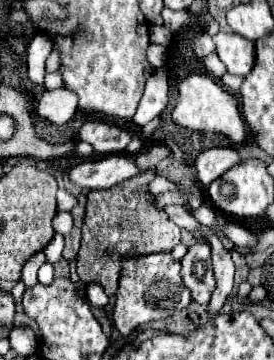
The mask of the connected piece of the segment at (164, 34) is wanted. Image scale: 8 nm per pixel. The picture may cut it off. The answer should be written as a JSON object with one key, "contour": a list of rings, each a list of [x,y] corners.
{"contour":[[[149,27],[149,33],[151,33],[151,43],[169,45],[173,39],[173,33],[167,27]]]}

